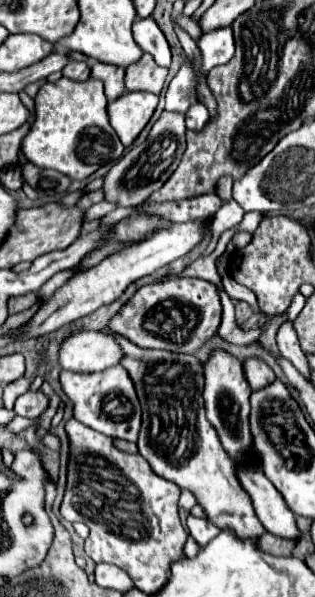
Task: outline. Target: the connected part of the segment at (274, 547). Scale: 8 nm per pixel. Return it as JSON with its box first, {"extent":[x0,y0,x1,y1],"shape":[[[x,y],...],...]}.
{"extent":[258,532,298,556],"shape":[[[266,532],[266,534],[260,536],[258,544],[260,544],[262,550],[266,550],[266,552],[270,552],[274,556],[290,556],[296,542],[298,542],[298,538],[288,540],[288,538],[280,538],[280,536],[274,536],[274,534]]]}

